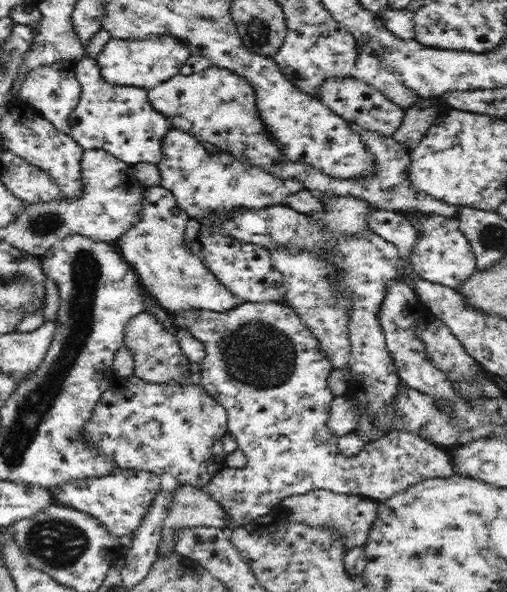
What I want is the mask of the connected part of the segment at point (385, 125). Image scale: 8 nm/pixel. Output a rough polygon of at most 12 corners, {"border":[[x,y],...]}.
{"border":[[353,77],[316,98],[357,129],[393,136],[404,109]]}

